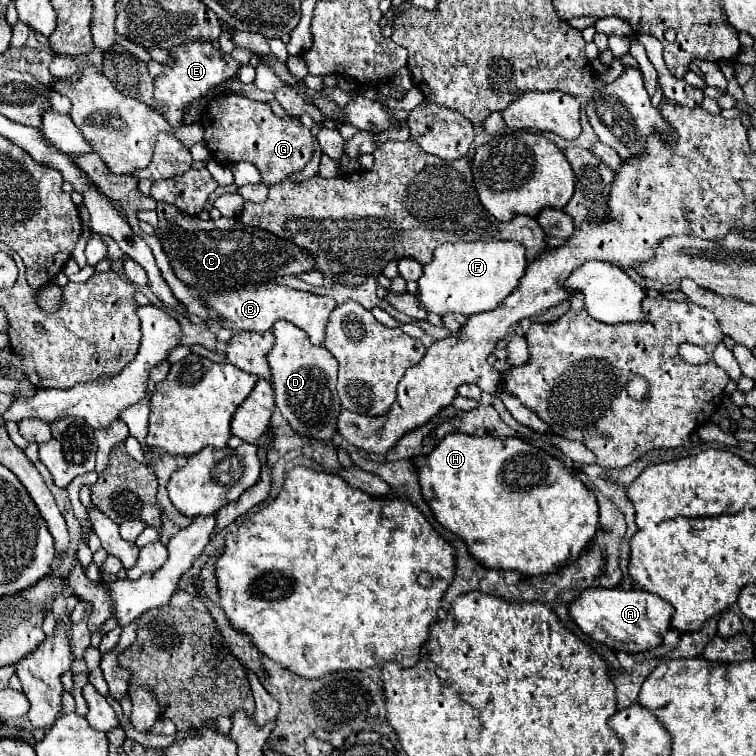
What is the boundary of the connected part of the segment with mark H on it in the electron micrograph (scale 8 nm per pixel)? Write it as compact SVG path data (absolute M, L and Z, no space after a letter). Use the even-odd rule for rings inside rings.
M451 433L447 435L427 457L427 463L419 469L419 483L421 483L421 491L423 491L423 497L429 501L433 513L435 513L435 519L449 531L457 533L459 537L463 537L463 541L467 543L469 551L473 553L473 557L483 565L483 567L489 567L489 569L513 569L513 571L519 571L521 575L529 577L529 575L541 575L541 573L553 573L561 567L567 567L571 565L589 545L589 541L595 537L595 531L599 529L599 505L595 503L595 493L591 489L587 489L579 479L577 475L565 467L555 455L543 451L541 447L537 445L531 445L523 439L517 439L517 437L507 437L507 439L499 439L499 437L491 437L491 435L485 435L485 437L473 437L473 435L465 435L465 433Z

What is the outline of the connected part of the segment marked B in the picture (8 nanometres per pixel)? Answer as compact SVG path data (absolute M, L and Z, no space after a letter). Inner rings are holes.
M263 283L263 285L253 285L253 287L241 287L225 293L215 293L215 295L203 295L203 301L207 303L209 309L213 309L223 325L231 323L233 329L237 331L269 331L275 321L285 319L299 329L303 329L313 345L321 345L325 339L325 325L331 315L331 311L337 307L335 299L331 297L321 297L315 293L305 293L305 291L295 291L285 285L275 285L275 283Z

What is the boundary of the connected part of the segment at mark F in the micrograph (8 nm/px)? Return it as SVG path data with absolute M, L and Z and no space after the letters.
M473 241L473 243L443 243L435 249L433 261L423 267L419 283L419 301L427 311L437 315L493 311L523 279L527 269L525 247L515 241Z

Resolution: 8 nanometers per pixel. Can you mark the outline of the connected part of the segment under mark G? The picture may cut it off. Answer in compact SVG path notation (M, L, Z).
M221 93L215 99L209 101L207 109L201 113L199 123L205 129L205 145L213 153L215 159L225 161L225 163L237 163L237 161L249 161L259 167L263 183L265 185L275 185L279 181L285 181L291 173L301 171L313 157L313 139L311 131L299 121L299 119L281 119L277 117L267 103L247 99L237 93Z

